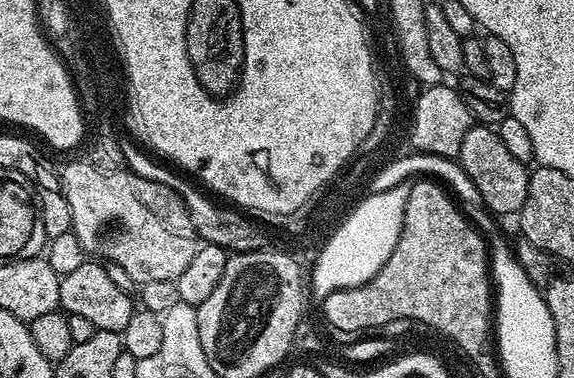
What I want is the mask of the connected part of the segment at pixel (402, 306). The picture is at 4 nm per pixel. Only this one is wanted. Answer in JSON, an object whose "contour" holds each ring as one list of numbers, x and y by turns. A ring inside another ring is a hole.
{"contour":[[415,181,408,192,400,240,380,272,359,286,333,290,328,297,321,299,320,306,326,317,325,325,334,332,339,330,342,334,358,336,373,326,389,327,388,318,410,315,441,326,467,349,481,349,492,340,492,275,487,239,479,234,473,222,462,213,457,201,437,181]]}

